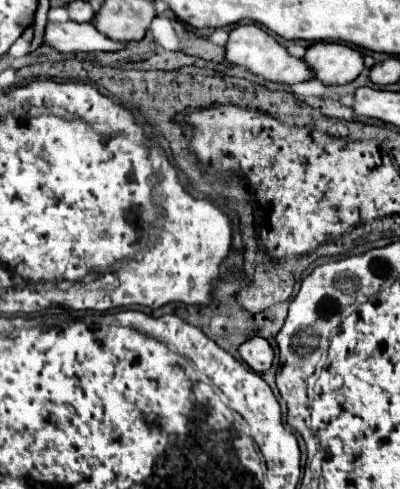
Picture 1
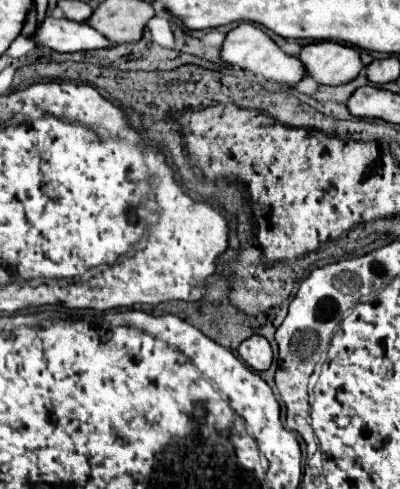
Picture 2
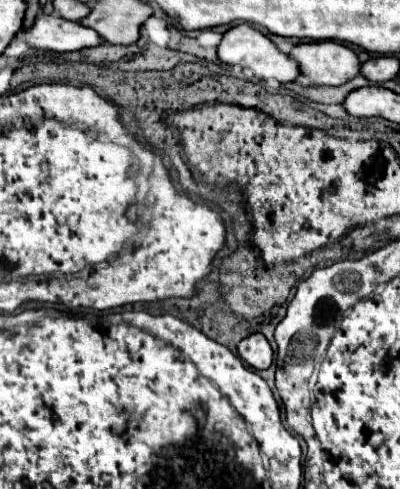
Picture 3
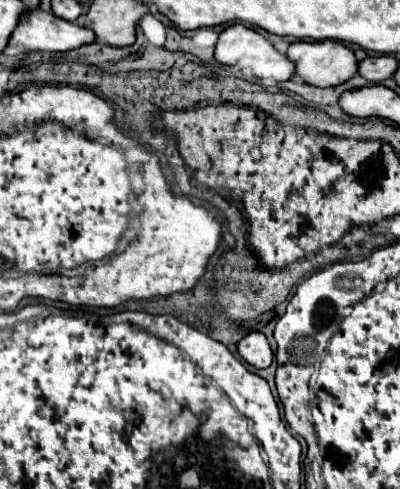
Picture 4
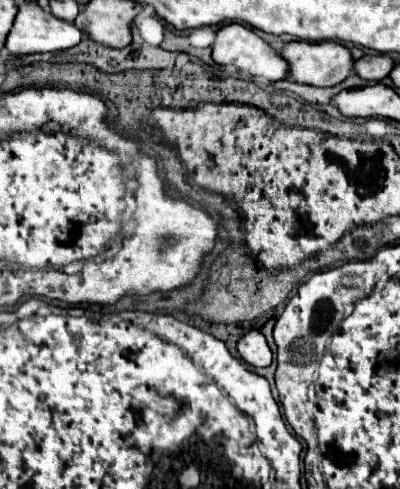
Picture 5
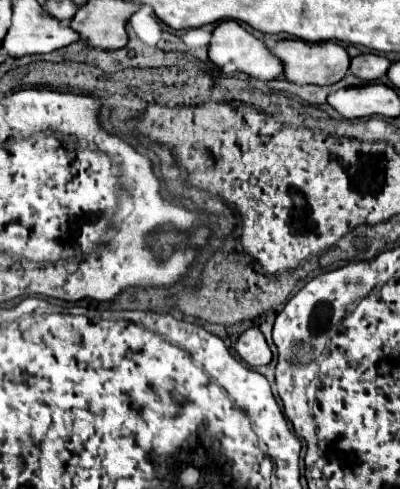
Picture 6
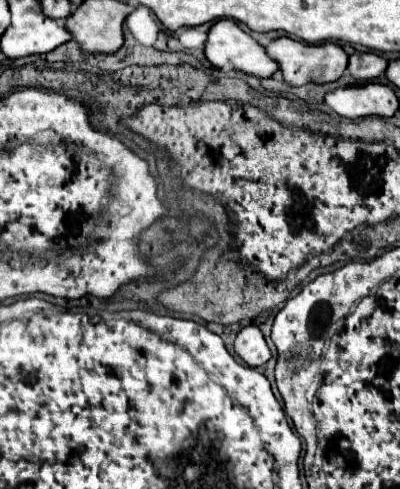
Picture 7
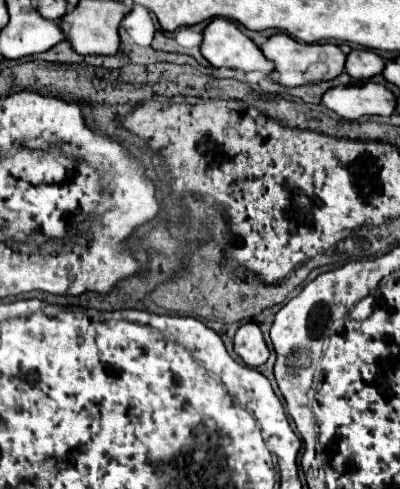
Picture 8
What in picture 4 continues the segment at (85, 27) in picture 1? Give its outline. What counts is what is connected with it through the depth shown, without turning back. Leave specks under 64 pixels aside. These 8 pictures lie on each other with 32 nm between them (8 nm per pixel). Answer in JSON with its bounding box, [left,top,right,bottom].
[8,10,96,52]

